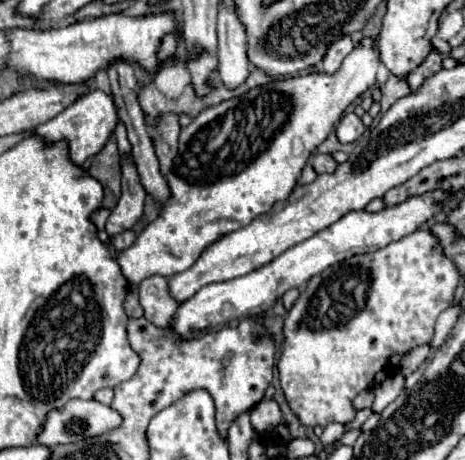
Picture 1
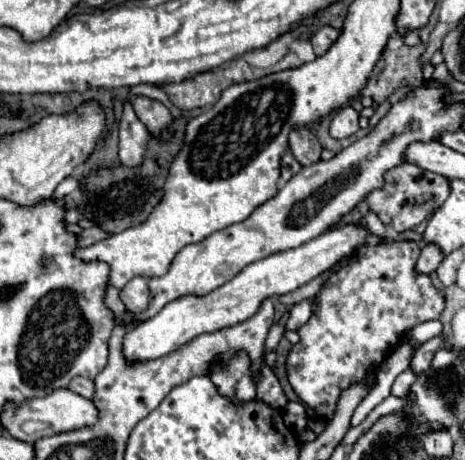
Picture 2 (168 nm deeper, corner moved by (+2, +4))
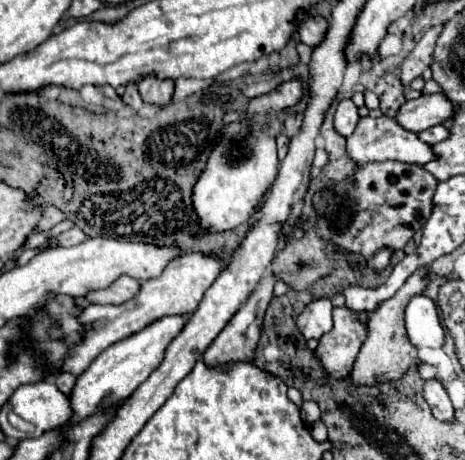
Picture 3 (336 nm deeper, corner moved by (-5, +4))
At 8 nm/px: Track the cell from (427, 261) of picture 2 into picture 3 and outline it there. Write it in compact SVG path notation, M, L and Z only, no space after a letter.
M416 270L404 286L386 302L378 306L378 310L368 320L368 336L360 348L360 354L354 362L352 376L364 384L364 380L376 380L376 376L388 376L388 380L399 380L411 366L417 366L420 362L415 347L409 342L406 328L404 328L404 308L408 300L424 290L424 270Z

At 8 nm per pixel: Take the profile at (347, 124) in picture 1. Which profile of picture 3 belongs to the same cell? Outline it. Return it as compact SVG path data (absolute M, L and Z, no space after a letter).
M342 100L336 108L336 114L334 114L334 128L340 136L348 138L354 128L358 124L358 108L354 106L352 100Z

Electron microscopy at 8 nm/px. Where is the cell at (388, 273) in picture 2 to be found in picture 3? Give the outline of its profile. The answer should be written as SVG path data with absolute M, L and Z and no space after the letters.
M334 308L334 328L320 338L316 356L324 364L328 376L344 376L354 366L354 360L364 342L364 324L356 320L348 308Z

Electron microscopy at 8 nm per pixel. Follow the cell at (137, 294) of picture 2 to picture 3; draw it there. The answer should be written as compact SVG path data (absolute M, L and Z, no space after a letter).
M120 276L116 282L112 282L104 290L90 290L86 294L90 304L122 304L124 300L130 300L140 290L140 282L130 276Z

